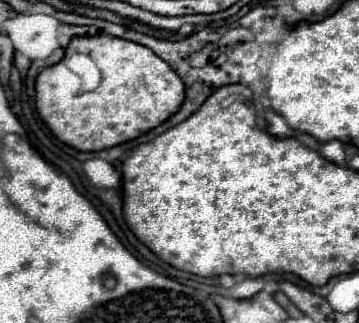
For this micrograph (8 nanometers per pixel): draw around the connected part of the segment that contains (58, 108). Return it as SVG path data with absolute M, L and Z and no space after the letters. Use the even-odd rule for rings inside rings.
M108 33L92 37L74 37L58 65L42 69L36 77L36 109L50 131L66 145L80 151L102 151L154 129L174 115L184 101L184 83L176 71L148 47L120 39ZM102 49L102 111L98 111L96 93L64 95L64 83L56 85L54 77L64 77L64 61L74 53Z

